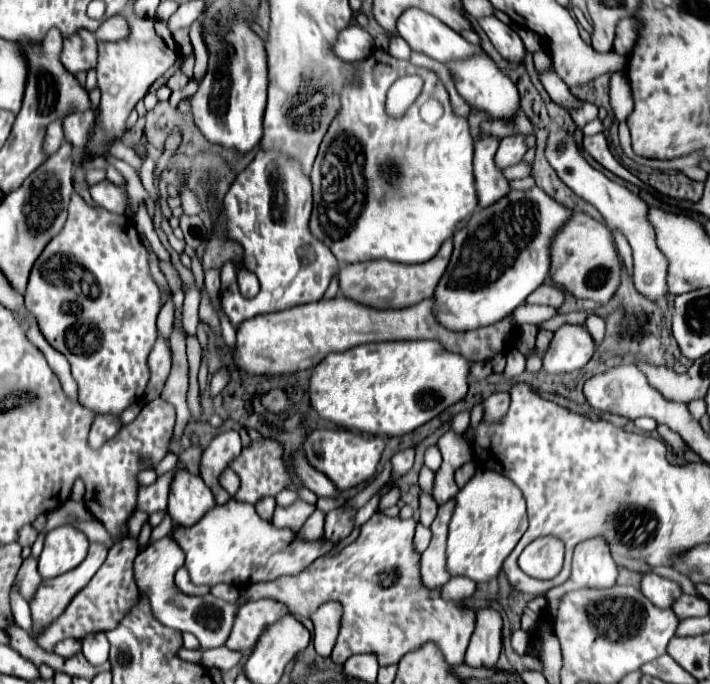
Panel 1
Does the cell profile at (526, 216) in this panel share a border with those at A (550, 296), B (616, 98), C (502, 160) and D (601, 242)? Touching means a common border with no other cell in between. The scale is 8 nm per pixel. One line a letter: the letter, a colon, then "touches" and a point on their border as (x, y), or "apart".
A: touches (536, 289)
B: apart
C: apart
D: touches (549, 245)

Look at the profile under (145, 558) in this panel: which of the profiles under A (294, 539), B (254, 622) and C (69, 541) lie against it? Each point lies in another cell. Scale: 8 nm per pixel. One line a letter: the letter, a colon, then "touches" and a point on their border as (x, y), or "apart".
A: touches (180, 549)
B: touches (233, 623)
C: apart

